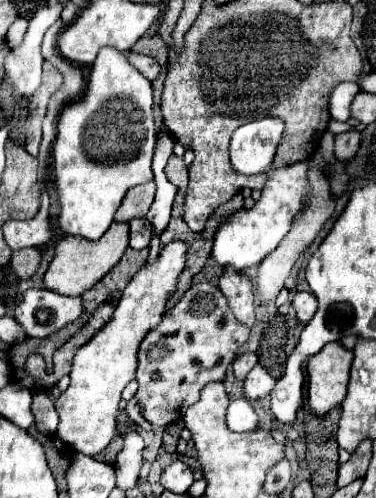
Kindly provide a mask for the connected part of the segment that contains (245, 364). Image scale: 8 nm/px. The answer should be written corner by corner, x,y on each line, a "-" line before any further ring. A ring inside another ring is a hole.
242,354
242,356
238,356
238,358
234,360
234,366
232,366
232,368
234,368
234,376
240,378
240,380
244,380
244,378
248,376
250,368
256,366
256,362
258,362
256,354

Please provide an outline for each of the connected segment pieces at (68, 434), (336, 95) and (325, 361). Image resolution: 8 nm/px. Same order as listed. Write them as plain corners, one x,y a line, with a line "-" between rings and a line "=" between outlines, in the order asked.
172,240
156,258
154,264
144,266
132,282
122,290
122,298
112,318
74,354
70,386
54,402
60,416
56,438
68,444
74,452
86,456
100,454
116,432
116,412
124,386
134,380
136,352
142,338
160,322
164,304
176,286
176,280
186,266
186,244
=
342,82
336,86
336,90
330,92
328,96
328,110
330,110
330,116
336,118
338,122
346,122
350,118
350,104
352,104
352,98
360,92
358,84
352,84
352,82
=
338,342
328,344
308,360
308,408
322,418
346,398
352,352

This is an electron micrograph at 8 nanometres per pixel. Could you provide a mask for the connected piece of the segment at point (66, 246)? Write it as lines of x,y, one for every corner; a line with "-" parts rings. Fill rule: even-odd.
114,222
108,232
100,240
82,240
80,236
66,236
56,244
56,254
42,278
44,288
52,292
60,292
64,296
80,296
88,288
92,288
104,274
110,272
114,264
122,258
124,250
128,248
128,224

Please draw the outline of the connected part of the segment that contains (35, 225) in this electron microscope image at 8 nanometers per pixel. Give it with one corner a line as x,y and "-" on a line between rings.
42,190
40,196
40,210
36,212
36,216
32,220
8,220
4,222
2,230
4,230
4,238
6,244
12,250
20,250
20,248
28,248
28,246
40,246
46,244
52,236
50,230
50,220
48,220
48,194
46,190

